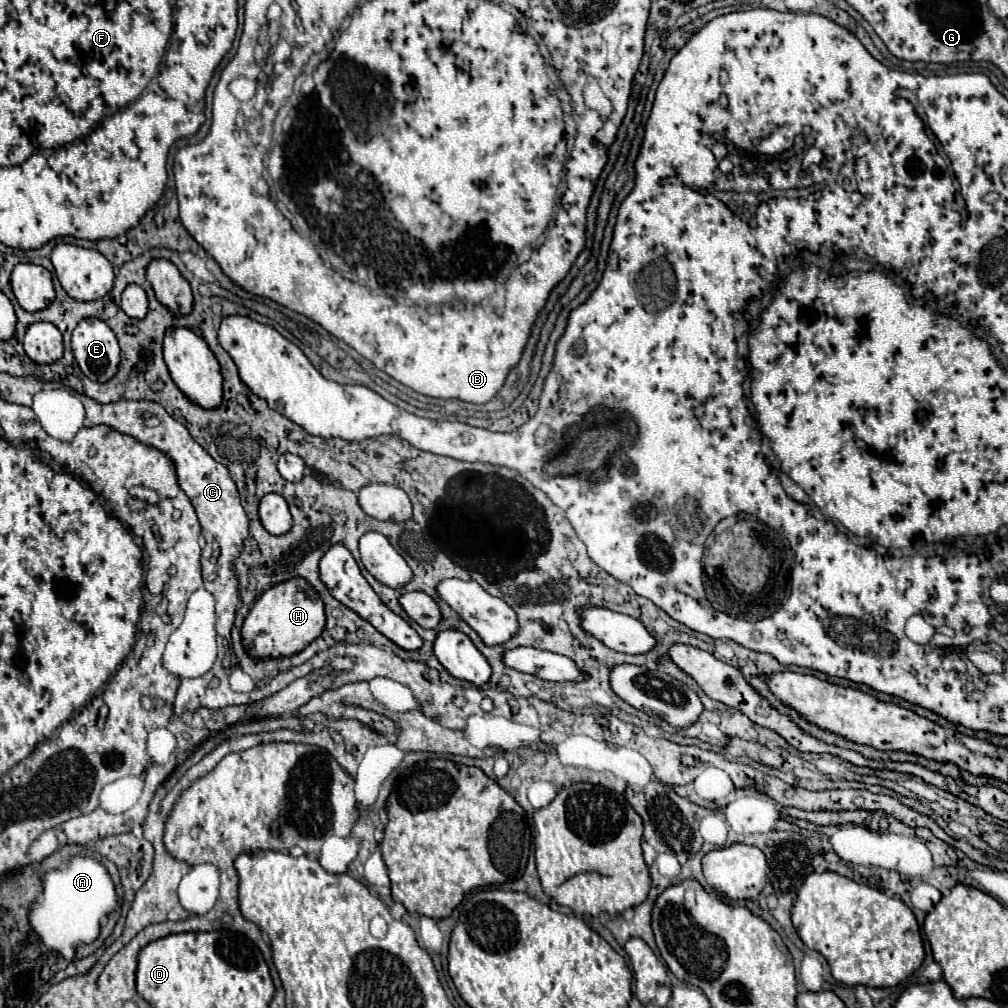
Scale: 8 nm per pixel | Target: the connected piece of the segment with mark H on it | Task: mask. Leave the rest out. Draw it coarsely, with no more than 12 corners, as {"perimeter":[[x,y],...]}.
{"perimeter":[[289,580],[263,592],[241,628],[265,660],[299,654],[325,628],[323,604]]}

